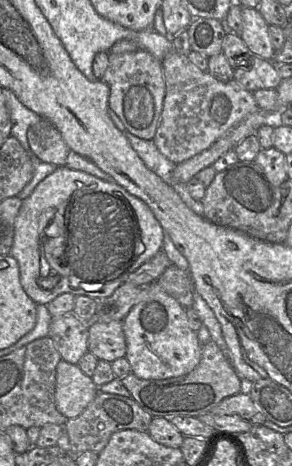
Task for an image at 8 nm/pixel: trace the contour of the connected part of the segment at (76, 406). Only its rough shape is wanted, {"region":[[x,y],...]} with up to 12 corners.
{"region":[[77,364],[56,367],[55,404],[78,417],[99,387]]}

